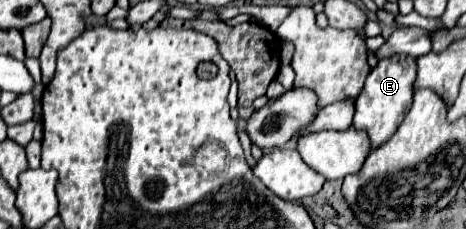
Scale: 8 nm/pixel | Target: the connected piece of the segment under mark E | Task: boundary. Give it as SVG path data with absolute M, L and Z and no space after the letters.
M387 56L381 58L375 68L371 68L365 86L355 102L355 118L353 124L359 130L367 130L371 136L371 148L377 148L383 144L401 124L401 120L407 116L413 100L413 84L417 78L417 62L411 56Z

